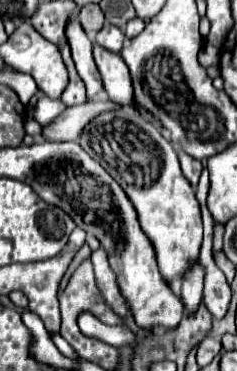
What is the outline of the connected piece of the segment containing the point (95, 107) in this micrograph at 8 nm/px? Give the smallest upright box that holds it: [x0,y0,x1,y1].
[43,100,123,142]

